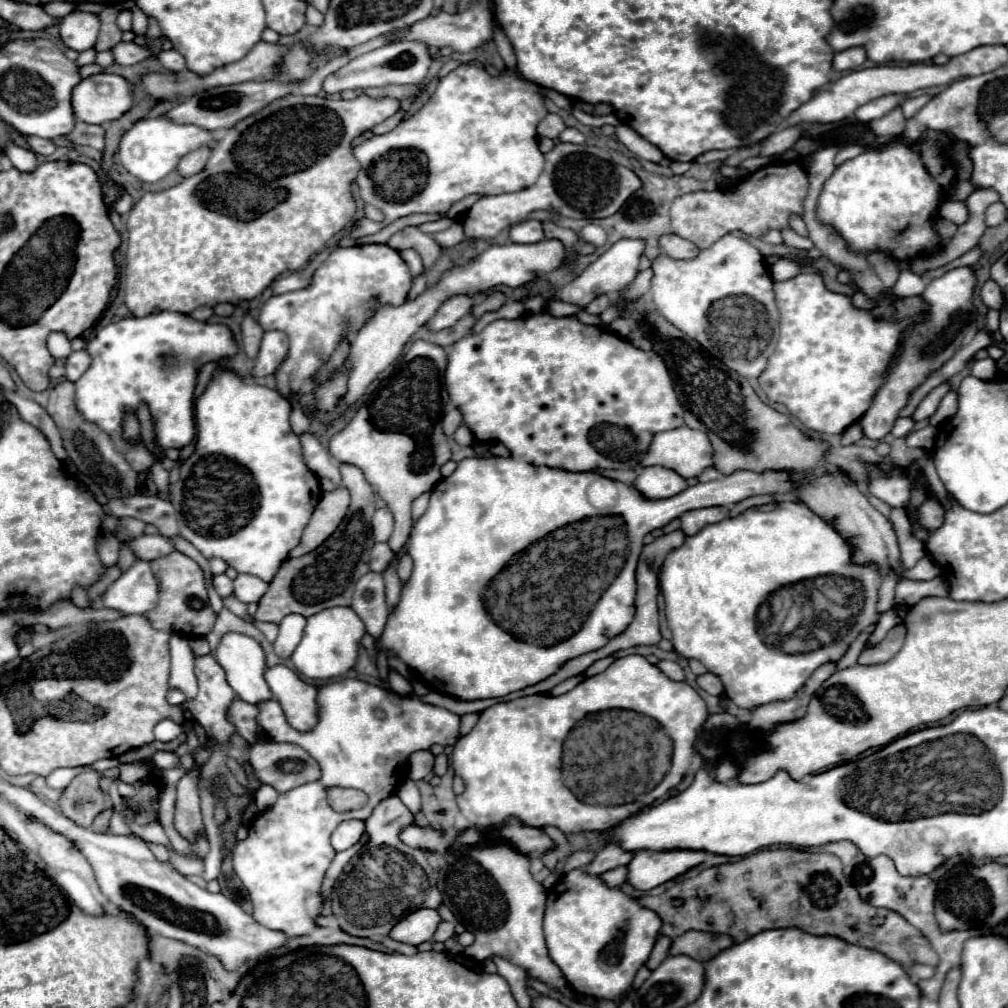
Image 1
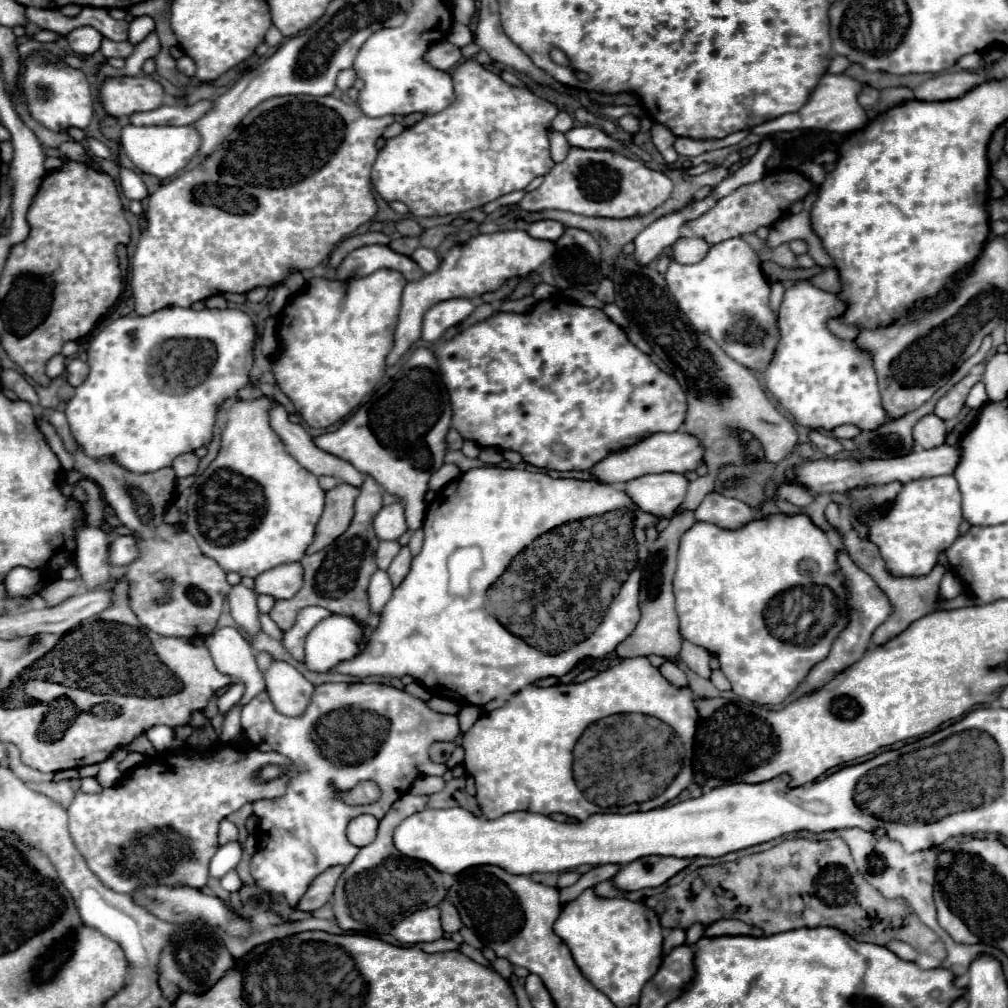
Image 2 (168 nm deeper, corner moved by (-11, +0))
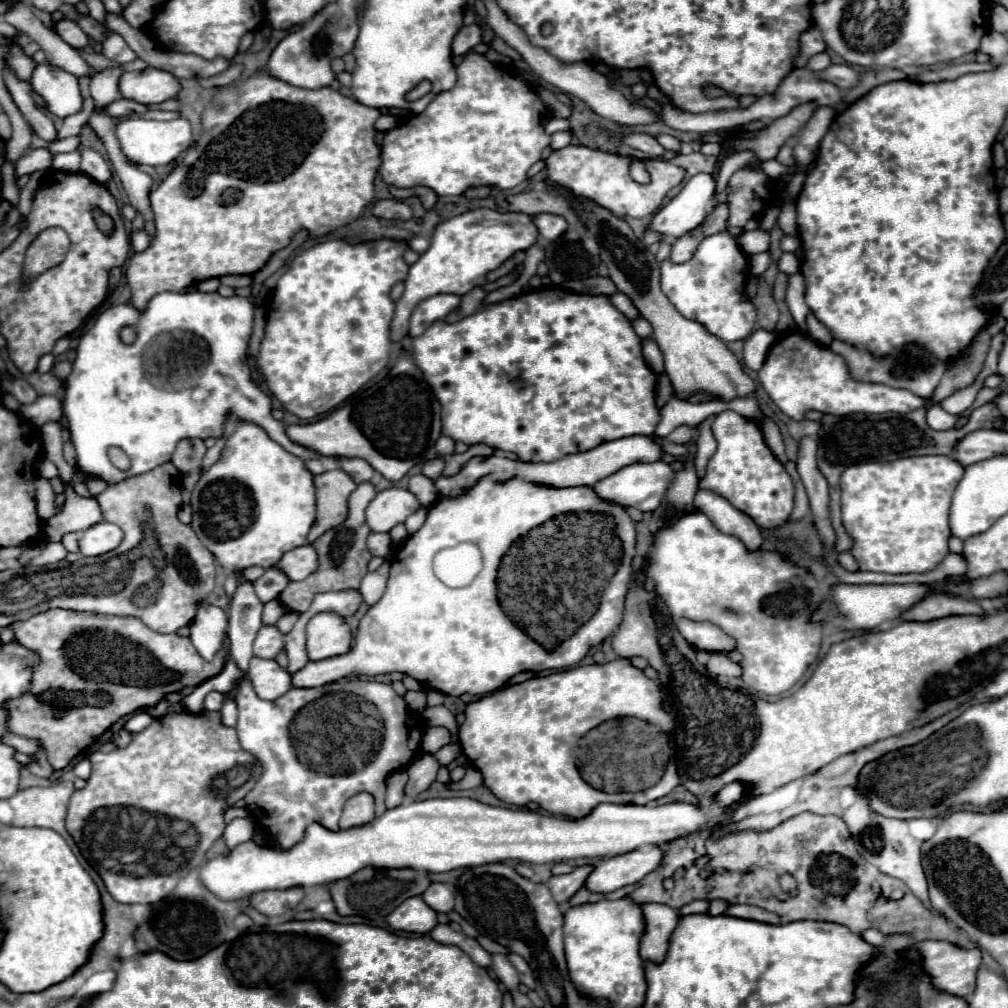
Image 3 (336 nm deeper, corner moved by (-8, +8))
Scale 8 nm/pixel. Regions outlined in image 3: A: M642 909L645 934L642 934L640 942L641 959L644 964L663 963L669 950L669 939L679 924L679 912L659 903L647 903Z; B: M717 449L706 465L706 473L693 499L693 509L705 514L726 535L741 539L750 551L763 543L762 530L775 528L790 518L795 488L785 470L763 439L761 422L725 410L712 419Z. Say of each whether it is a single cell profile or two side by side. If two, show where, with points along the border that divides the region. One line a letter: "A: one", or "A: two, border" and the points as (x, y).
A: one
B: two, border (700, 488), (707, 488), (718, 492), (735, 506), (745, 511), (762, 529)

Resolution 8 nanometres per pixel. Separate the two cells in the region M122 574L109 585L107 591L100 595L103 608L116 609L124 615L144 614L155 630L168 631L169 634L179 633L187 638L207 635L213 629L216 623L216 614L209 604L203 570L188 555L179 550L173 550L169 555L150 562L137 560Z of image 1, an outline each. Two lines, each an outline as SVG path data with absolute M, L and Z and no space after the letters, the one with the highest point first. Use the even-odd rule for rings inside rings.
M173 550L169 555L150 561L152 574L159 582L159 603L144 613L155 630L179 633L184 637L204 636L213 629L216 614L209 604L203 570L191 557Z
M137 560L129 569L122 573L107 591L100 595L101 606L116 609L124 615L144 614L159 603L159 582L152 574L149 561Z

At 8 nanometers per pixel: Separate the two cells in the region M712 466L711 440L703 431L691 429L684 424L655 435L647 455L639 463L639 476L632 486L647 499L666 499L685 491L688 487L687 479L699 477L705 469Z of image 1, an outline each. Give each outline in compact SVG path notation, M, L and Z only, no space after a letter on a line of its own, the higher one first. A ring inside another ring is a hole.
M686 427L656 434L639 467L659 465L679 473L684 479L696 478L713 466L712 443L703 431Z
M659 465L642 466L639 467L639 470L639 476L636 478L634 485L632 486L635 487L643 497L647 497L647 499L666 499L667 497L673 497L673 495L685 491L688 487L686 479L681 477L679 473L667 469L667 467Z

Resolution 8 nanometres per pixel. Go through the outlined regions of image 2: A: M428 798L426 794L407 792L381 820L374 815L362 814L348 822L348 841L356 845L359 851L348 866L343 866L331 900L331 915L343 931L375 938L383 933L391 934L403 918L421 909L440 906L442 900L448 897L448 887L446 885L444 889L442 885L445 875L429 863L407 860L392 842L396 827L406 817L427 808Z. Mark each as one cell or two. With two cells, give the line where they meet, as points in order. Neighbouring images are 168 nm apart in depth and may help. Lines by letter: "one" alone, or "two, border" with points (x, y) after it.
A: two, border (379, 820), (373, 839), (367, 844), (358, 847)

